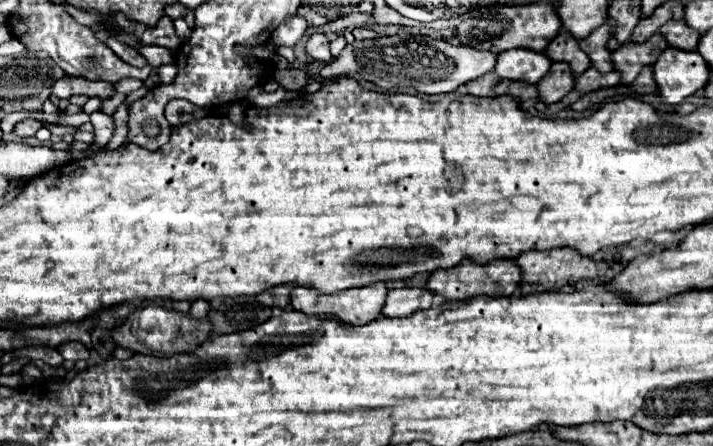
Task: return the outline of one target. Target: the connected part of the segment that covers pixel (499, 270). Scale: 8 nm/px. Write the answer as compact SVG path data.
M464 260L456 268L438 270L430 274L426 288L444 300L466 300L472 296L490 296L490 298L508 298L520 286L520 272L514 262L508 260L494 260L490 264L474 264L472 260Z

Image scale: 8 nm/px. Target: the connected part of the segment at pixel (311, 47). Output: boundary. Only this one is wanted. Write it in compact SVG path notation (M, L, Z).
M312 34L306 42L306 52L312 60L316 62L330 62L332 60L332 54L330 54L330 46L328 46L328 40L324 34Z

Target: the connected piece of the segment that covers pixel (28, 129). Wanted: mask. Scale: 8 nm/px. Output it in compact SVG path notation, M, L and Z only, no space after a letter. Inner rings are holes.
M22 120L22 122L18 122L18 124L14 126L12 132L14 132L16 136L24 138L24 136L34 136L40 128L42 128L42 124L36 122L36 120Z

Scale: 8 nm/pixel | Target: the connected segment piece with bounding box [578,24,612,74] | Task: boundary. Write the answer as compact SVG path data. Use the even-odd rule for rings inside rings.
M604 24L604 26L600 26L598 30L594 30L588 38L584 38L584 40L578 42L580 48L582 48L582 50L588 54L588 58L592 60L592 66L594 66L598 72L602 72L602 74L606 74L606 72L612 70L610 50L606 48L608 38L610 38L610 26Z

